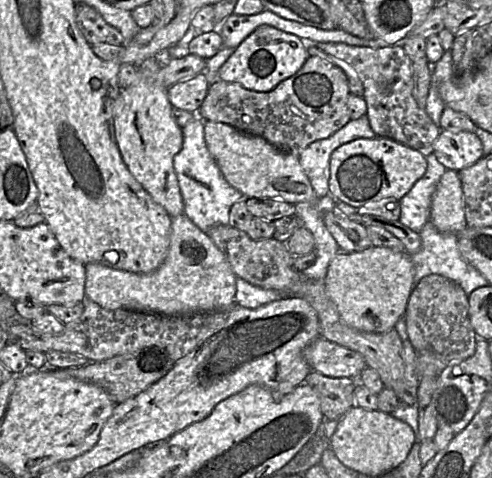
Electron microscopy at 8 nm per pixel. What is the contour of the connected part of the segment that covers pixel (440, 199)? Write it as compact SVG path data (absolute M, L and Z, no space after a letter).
M447 169L432 197L429 220L440 231L459 234L467 227L462 183L456 170Z

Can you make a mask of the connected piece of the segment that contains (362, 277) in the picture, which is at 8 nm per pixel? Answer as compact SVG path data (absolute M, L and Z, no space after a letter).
M372 246L361 252L339 252L330 262L323 281L342 321L366 333L384 333L404 318L413 290L414 265L408 253Z

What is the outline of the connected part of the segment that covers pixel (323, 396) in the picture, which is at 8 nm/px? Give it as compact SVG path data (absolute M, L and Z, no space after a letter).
M310 371L305 383L317 393L320 409L326 421L339 421L355 404L356 379L333 378Z

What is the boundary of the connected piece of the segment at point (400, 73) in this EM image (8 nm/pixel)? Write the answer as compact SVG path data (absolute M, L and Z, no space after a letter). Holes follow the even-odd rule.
M303 40L308 45L310 56L328 59L328 56L345 61L357 73L363 84L363 98L367 103L366 116L373 132L379 137L387 137L418 150L424 156L433 153L433 145L441 130L454 132L475 132L476 124L464 113L445 106L439 126L418 105L413 96L412 62L402 43L385 47L360 47L341 42L316 42ZM310 46L317 46L315 49Z

